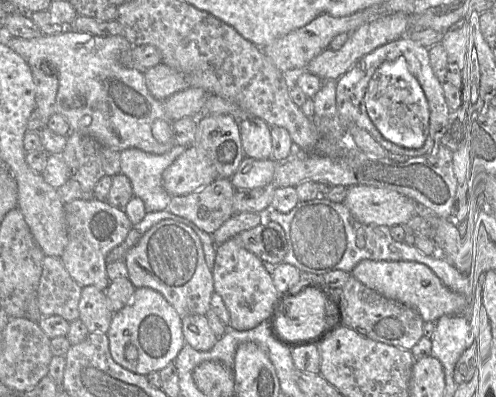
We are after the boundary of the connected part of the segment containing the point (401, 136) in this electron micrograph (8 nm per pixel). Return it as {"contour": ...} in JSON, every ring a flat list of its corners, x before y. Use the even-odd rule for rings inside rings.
{"contour":[[404,57,381,64,373,73,365,93,365,107,372,123,383,138,406,149,419,149,430,131,430,112,427,99,412,103,416,79,408,70]]}

